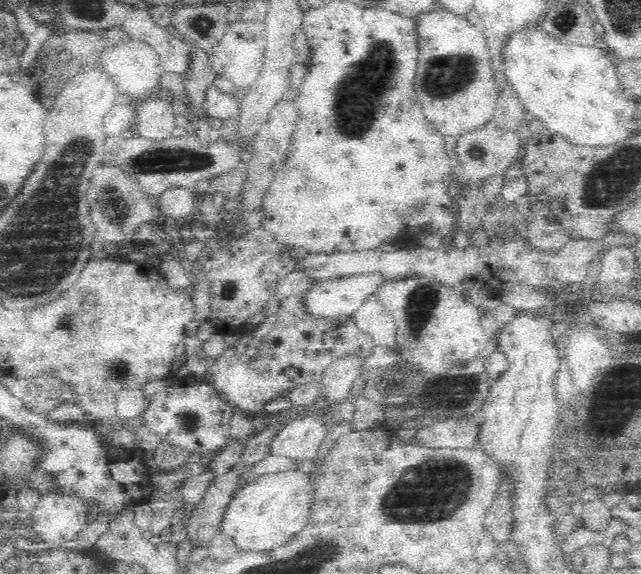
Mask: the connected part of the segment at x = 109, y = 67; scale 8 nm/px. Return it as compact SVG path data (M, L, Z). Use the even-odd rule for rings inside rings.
M130 39L120 46L107 43L101 61L108 75L118 82L117 87L132 99L158 90L160 76L165 72L154 48L140 40Z

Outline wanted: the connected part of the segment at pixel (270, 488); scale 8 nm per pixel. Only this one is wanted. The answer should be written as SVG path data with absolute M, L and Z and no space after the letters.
M302 470L272 471L242 483L228 504L220 531L232 537L238 544L237 549L242 550L270 551L286 543L304 530L308 518L312 517L316 485L310 478L310 474Z

